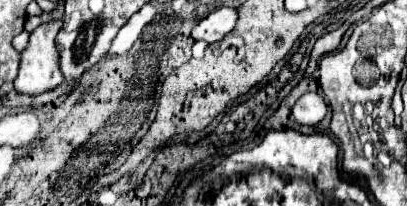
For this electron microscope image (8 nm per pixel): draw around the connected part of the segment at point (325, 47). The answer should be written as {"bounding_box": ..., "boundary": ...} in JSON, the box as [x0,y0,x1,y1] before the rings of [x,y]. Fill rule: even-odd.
{"bounding_box":[305,21,351,77],"boundary":[[[345,21],[339,29],[335,29],[335,31],[331,31],[331,33],[323,35],[321,39],[317,39],[317,43],[315,43],[315,47],[313,47],[313,53],[311,53],[311,59],[309,59],[309,65],[307,65],[307,71],[305,71],[307,77],[315,71],[319,59],[323,57],[323,53],[331,53],[331,51],[341,43],[341,37],[343,37],[343,33],[345,33],[349,27],[351,27],[351,23]]]}

